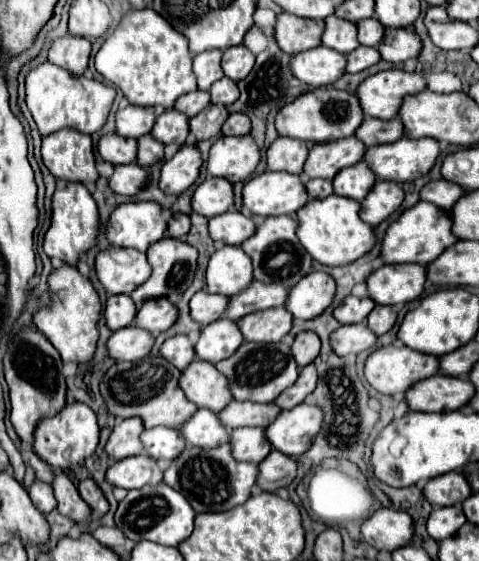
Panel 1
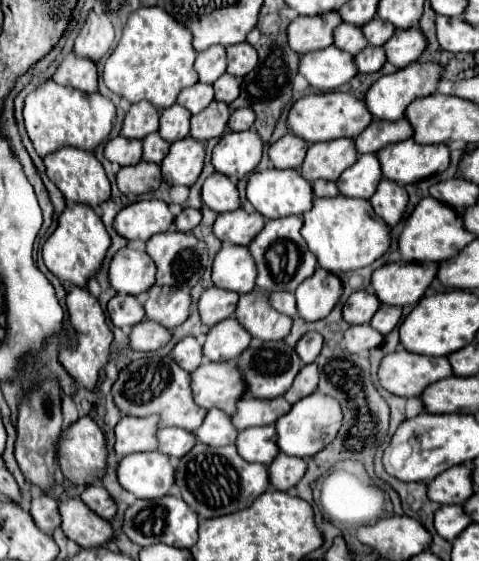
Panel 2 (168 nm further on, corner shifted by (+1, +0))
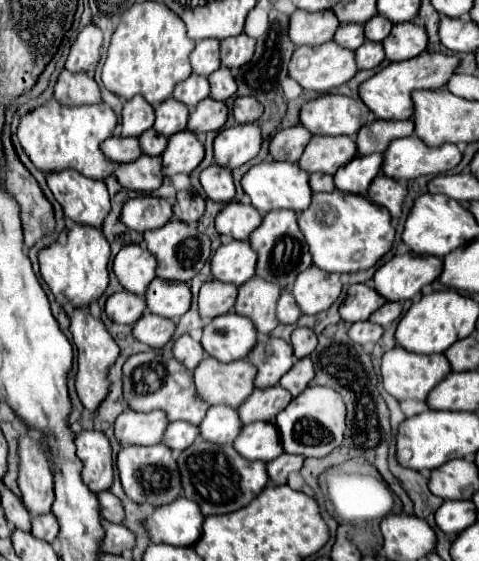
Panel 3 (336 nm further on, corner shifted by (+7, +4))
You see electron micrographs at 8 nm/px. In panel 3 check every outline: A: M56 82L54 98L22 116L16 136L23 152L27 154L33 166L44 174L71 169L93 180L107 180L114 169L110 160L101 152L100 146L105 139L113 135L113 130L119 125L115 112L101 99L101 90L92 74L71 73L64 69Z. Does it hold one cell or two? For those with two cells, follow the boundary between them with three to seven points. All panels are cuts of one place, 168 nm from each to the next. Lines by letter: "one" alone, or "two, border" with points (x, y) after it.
A: two, border (53, 98), (67, 106), (103, 102)

